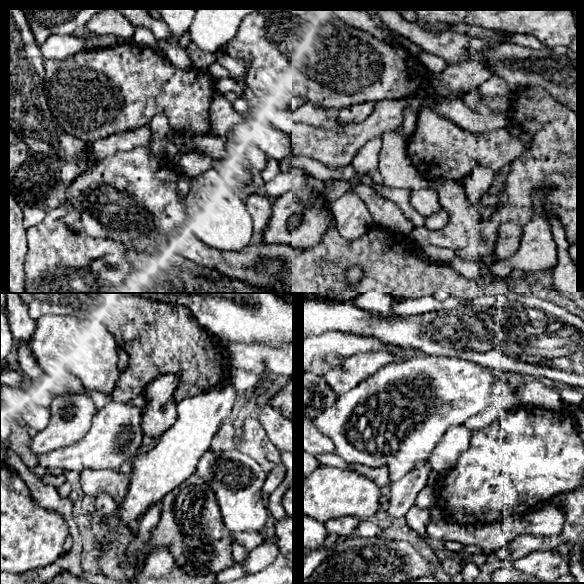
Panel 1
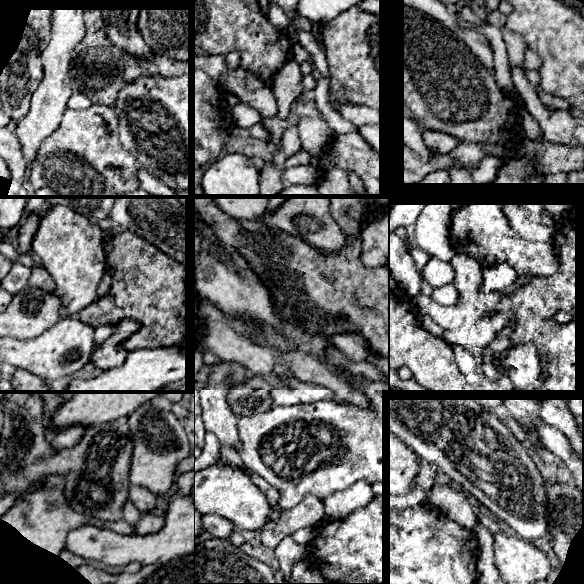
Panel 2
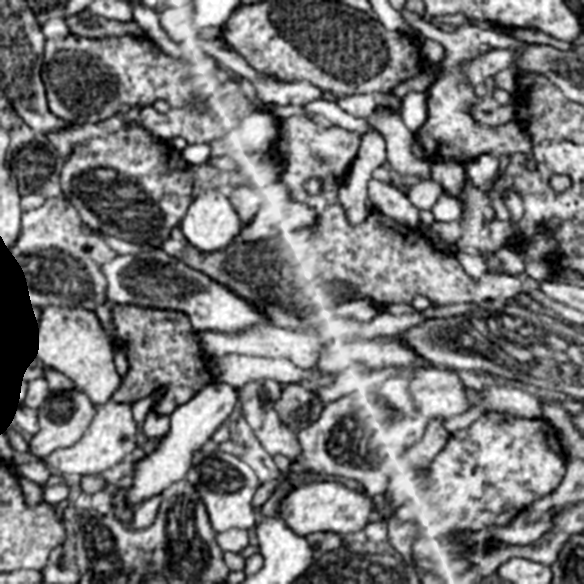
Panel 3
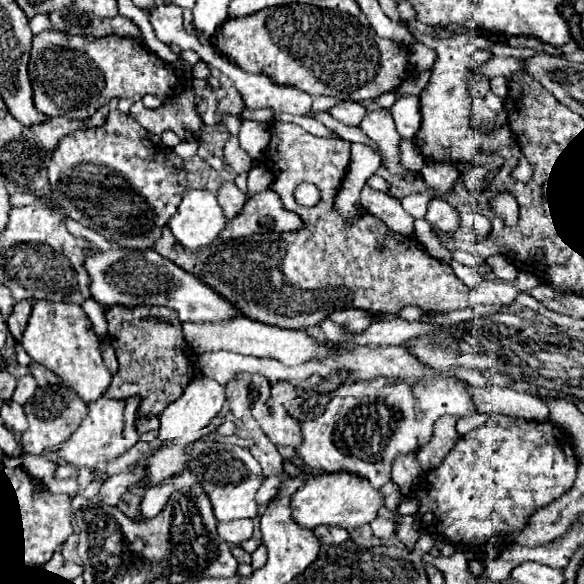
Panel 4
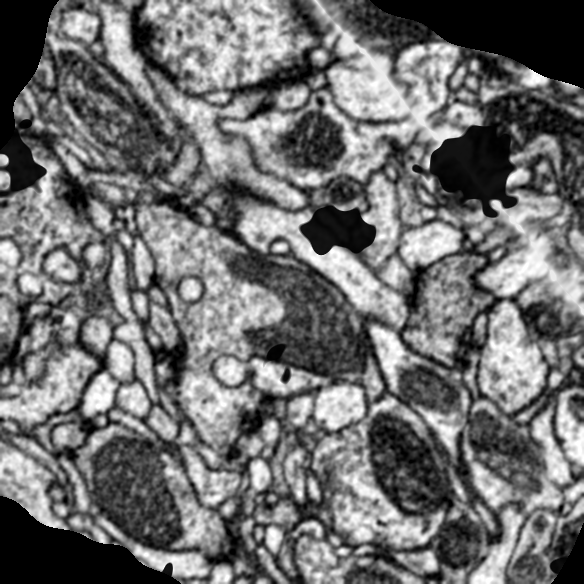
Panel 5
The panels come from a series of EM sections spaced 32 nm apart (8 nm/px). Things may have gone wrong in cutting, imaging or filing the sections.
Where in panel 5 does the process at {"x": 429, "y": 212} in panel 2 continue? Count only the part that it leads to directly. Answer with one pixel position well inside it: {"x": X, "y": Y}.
{"x": 131, "y": 397}

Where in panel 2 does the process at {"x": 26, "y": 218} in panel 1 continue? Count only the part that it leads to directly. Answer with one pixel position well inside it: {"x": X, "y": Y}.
{"x": 78, "y": 102}

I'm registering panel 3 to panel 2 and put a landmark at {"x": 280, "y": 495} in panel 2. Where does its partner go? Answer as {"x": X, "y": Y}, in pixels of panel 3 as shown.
{"x": 368, "y": 485}

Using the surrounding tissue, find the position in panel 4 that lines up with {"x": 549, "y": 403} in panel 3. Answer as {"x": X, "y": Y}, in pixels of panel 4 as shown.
{"x": 559, "y": 406}

